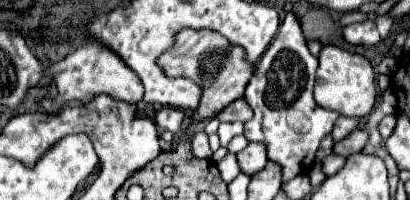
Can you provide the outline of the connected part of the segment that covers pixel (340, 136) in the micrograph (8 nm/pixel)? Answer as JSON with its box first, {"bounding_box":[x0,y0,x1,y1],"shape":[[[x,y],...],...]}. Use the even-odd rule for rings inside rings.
{"bounding_box":[331,117,359,143],"shape":[[[339,117],[337,123],[335,123],[335,127],[333,127],[333,131],[331,131],[333,141],[335,141],[335,143],[343,141],[351,131],[357,129],[357,125],[359,125],[359,121],[353,119],[353,117]]]}

